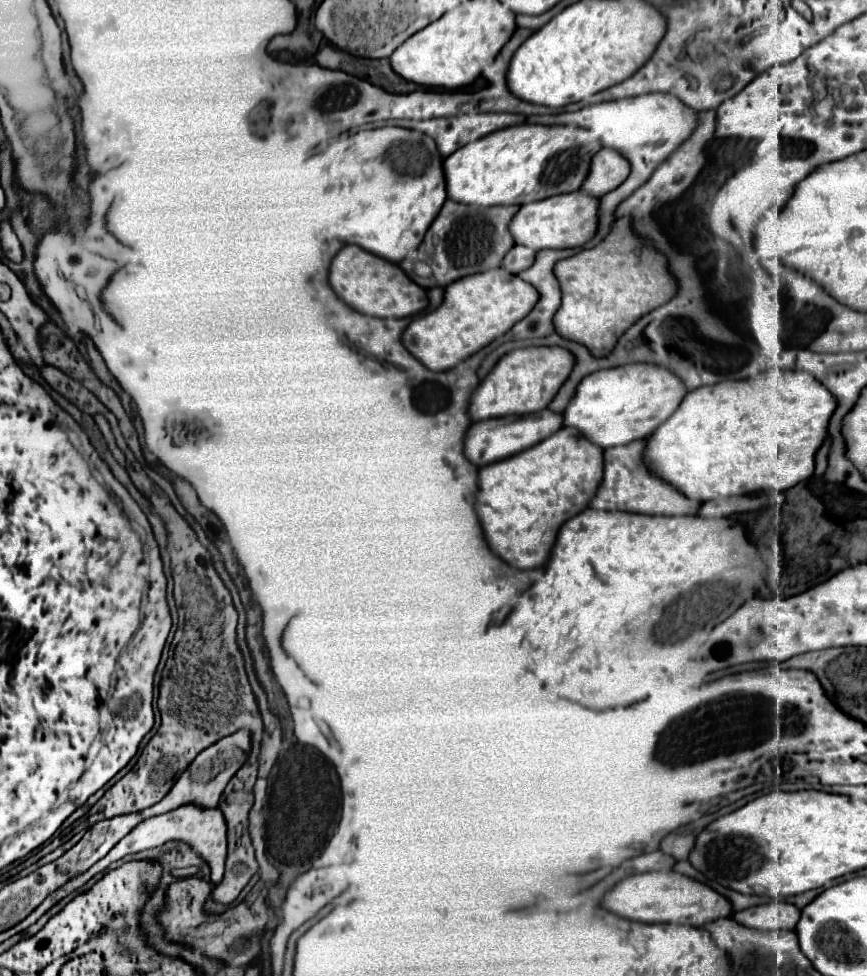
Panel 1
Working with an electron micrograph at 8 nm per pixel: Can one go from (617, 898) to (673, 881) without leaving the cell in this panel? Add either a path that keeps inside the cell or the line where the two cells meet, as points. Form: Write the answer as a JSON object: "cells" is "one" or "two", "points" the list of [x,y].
{"cells":"one","points":[[645,895]]}

